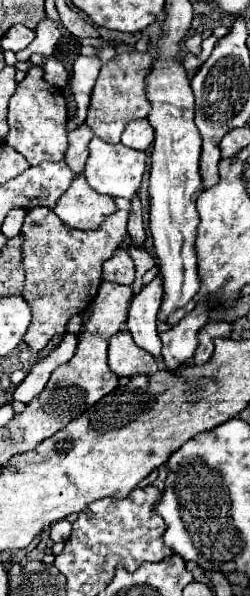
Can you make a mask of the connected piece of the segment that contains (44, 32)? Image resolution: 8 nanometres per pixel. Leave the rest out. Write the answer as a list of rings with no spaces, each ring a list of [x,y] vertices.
[[[44,19],[40,21],[40,27],[36,27],[36,39],[26,47],[16,53],[18,61],[28,61],[30,53],[40,53],[42,57],[50,59],[54,55],[54,47],[56,47],[56,41],[60,39],[60,31],[58,27],[50,21],[50,19]]]

